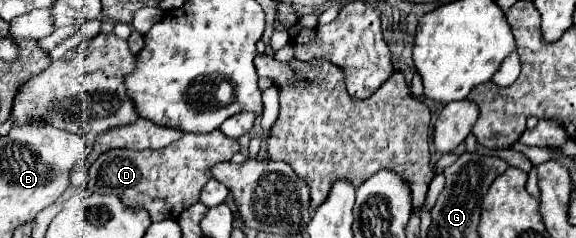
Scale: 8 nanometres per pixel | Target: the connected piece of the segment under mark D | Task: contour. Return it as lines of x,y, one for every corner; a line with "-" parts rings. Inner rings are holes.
213,130
211,134
183,134
177,142
169,144
163,150
109,150
101,154
89,168
89,190
95,194
115,194
121,198
125,206
143,206
149,210
151,220
159,222
165,218
177,220
179,214
193,206
199,200
199,192
205,182
211,179
210,170
217,162
227,162
233,154
239,152
239,142
227,138
221,130

